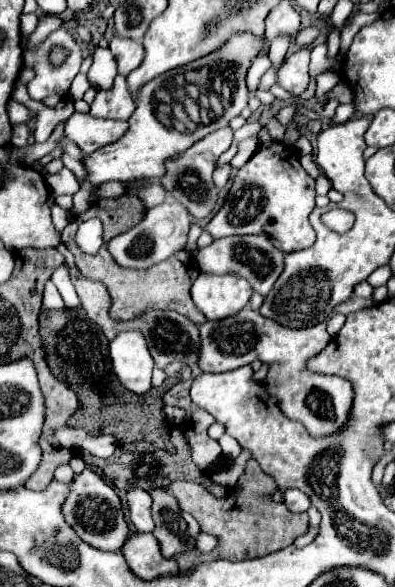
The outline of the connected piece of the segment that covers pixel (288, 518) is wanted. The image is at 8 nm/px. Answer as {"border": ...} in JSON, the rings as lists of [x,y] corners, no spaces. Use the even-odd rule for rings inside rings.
{"border":[[[247,450],[234,460],[232,465],[224,470],[216,471],[211,475],[211,480],[225,487],[234,487],[227,492],[225,498],[215,498],[207,488],[195,482],[175,482],[171,484],[171,492],[179,500],[181,510],[189,512],[197,522],[200,529],[219,540],[217,548],[213,550],[249,550],[257,548],[257,554],[201,554],[201,552],[183,552],[175,556],[179,568],[191,568],[197,562],[209,562],[209,560],[245,560],[245,558],[257,558],[257,556],[267,556],[275,550],[283,550],[293,544],[295,538],[305,534],[309,526],[309,516],[307,512],[295,514],[287,510],[283,502],[267,502],[265,496],[275,492],[275,480],[267,476],[255,458],[251,458]]]}

